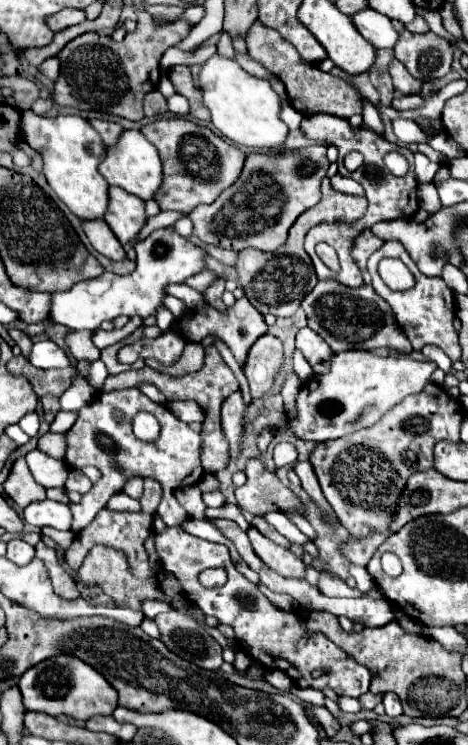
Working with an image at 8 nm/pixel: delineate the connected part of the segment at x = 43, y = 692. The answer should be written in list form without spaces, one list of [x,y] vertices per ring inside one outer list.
[[[56,656],[26,670],[18,682],[26,710],[44,712],[50,716],[72,716],[76,720],[88,720],[96,714],[112,714],[118,706],[118,692],[88,664],[74,656]]]

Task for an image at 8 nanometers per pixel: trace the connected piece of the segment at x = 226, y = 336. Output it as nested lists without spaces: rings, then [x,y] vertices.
[[[240,298],[236,300],[236,304],[232,308],[228,308],[226,312],[220,312],[212,306],[204,306],[204,308],[198,308],[198,310],[192,310],[188,316],[182,316],[176,320],[176,330],[180,332],[180,336],[186,340],[186,342],[200,343],[205,336],[215,335],[220,336],[226,346],[232,350],[232,354],[236,356],[236,360],[240,364],[244,364],[244,358],[248,354],[248,348],[262,336],[268,332],[268,324],[264,322],[264,316],[246,300],[246,298]]]

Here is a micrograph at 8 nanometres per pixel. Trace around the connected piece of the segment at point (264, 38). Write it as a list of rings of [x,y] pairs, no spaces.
[[[256,20],[252,24],[252,28],[246,34],[246,44],[248,44],[248,54],[258,60],[260,64],[264,64],[274,76],[278,76],[288,92],[288,98],[292,102],[292,106],[304,114],[304,116],[312,116],[318,112],[328,112],[340,118],[350,118],[352,114],[362,114],[362,100],[364,96],[346,80],[326,74],[322,72],[318,66],[314,64],[306,64],[296,48],[292,48],[292,44],[288,44],[276,30],[260,24],[260,20]]]

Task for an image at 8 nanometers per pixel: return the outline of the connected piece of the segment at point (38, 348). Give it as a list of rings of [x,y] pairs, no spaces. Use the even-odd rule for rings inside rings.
[[[52,340],[36,342],[36,344],[32,346],[32,352],[30,352],[28,362],[30,362],[32,366],[44,368],[44,370],[48,370],[48,368],[68,368],[68,366],[72,366],[70,360],[68,360],[68,356],[66,356],[66,352],[64,352],[60,346],[56,346]]]

